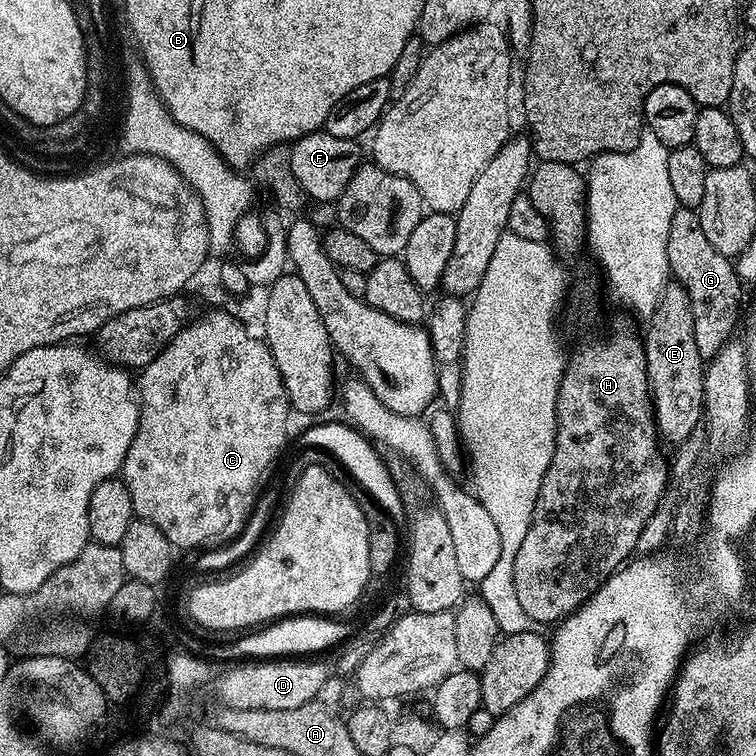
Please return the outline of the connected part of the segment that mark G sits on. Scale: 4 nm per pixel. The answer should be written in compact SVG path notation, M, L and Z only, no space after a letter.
M677 207L674 219L670 221L670 234L666 238L666 258L669 273L675 283L680 284L690 294L690 302L694 310L694 339L698 346L698 354L706 358L718 354L722 346L733 339L736 323L742 320L742 304L740 308L740 287L742 281L736 273L735 263L723 256L714 246L710 246L710 238L702 231L700 213L695 208Z

